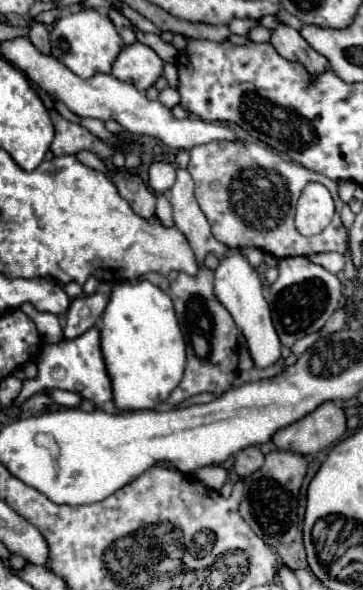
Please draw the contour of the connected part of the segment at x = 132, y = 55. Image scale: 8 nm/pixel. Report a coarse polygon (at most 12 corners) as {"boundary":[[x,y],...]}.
{"boundary":[[143,43],[125,45],[113,63],[119,81],[145,91],[163,61]]}

